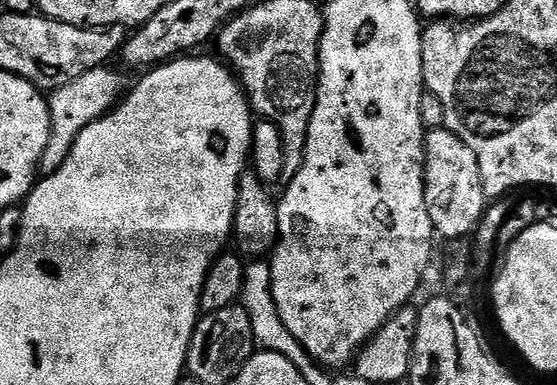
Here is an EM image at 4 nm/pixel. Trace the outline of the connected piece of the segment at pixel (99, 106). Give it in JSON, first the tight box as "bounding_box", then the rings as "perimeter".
{"bounding_box":[39,67,126,175],"perimeter":[[[101,67],[94,71],[86,71],[86,75],[74,79],[74,83],[66,83],[66,87],[51,90],[48,97],[48,110],[50,111],[52,134],[50,143],[46,143],[46,151],[42,151],[39,172],[47,175],[58,171],[58,167],[62,167],[70,147],[74,147],[78,135],[82,135],[82,131],[86,131],[86,127],[90,123],[94,123],[105,113],[111,113],[121,100],[125,89],[126,85],[120,82],[119,75],[112,70],[112,67]]]}

